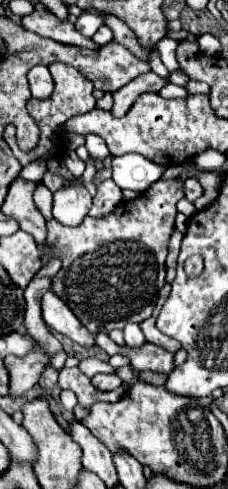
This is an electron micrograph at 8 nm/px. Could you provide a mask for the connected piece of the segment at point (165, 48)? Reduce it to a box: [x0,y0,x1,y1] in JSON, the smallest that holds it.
[158,37,180,71]

